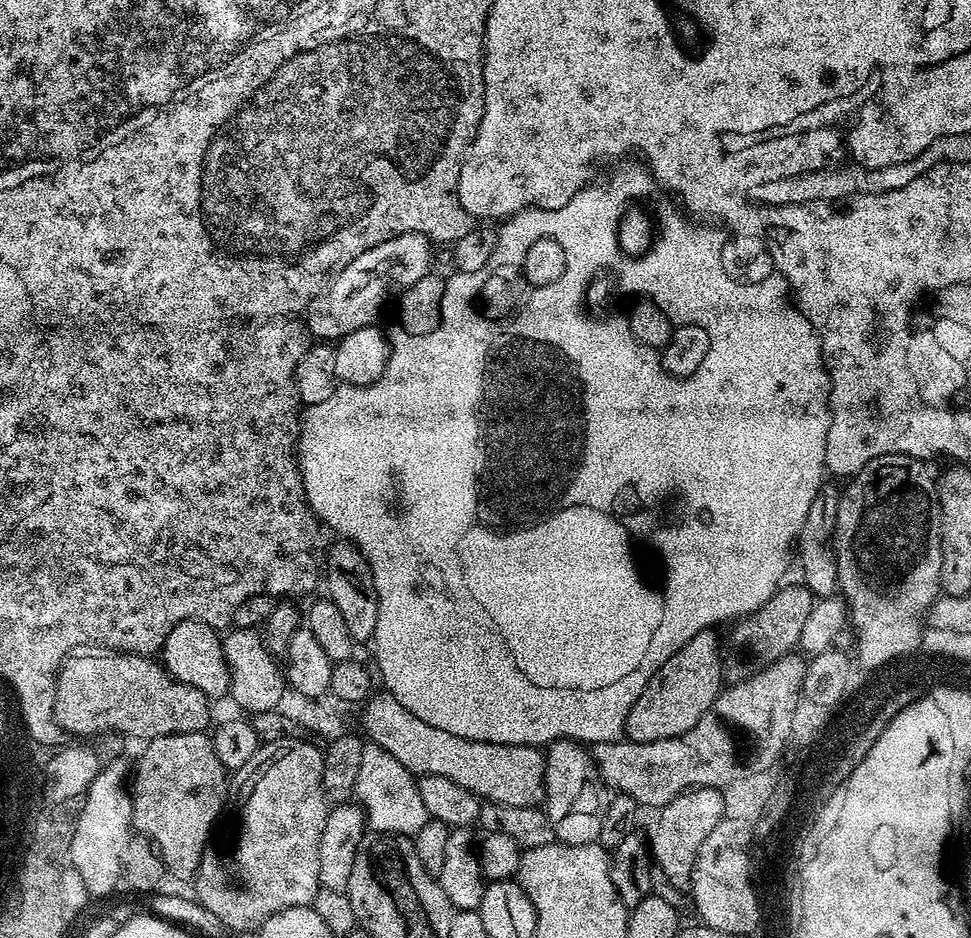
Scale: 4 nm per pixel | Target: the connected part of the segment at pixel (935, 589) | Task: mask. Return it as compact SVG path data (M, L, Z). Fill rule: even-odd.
M886 454L866 462L862 470L847 481L848 485L843 485L838 502L838 518L836 519L836 535L834 537L834 547L836 550L836 565L838 566L838 592L845 604L848 606L848 619L850 627L855 632L854 656L860 659L860 664L864 668L880 668L883 664L888 664L891 660L896 660L899 656L904 656L907 652L912 652L921 647L921 636L926 629L925 617L929 615L929 608L941 595L940 591L940 571L942 570L942 546L940 545L940 503L936 493L937 477L932 476L928 469L929 465L923 460L916 460L913 456L906 454Z

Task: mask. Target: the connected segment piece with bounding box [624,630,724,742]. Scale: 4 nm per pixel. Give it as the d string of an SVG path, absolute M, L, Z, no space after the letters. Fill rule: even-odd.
M712 630L694 634L694 638L690 638L682 650L678 650L657 670L626 718L624 736L627 739L634 742L658 742L662 738L686 734L690 726L698 726L698 718L710 710L722 691L722 640L716 634Z

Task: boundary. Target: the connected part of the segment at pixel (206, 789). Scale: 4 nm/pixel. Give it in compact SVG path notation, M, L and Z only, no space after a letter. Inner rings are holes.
M195 732L194 734L170 734L169 736L159 736L153 740L147 741L143 745L144 753L140 756L136 768L134 764L134 775L130 780L130 791L132 794L132 826L139 835L144 836L152 841L159 852L161 860L164 862L165 869L169 873L172 872L176 876L195 877L198 866L205 859L204 847L208 844L208 835L212 832L212 827L216 824L216 819L220 816L220 811L224 808L224 799L228 796L228 779L229 773L222 766L222 762L218 762L218 754L214 754L214 746L212 745L212 737L208 732Z

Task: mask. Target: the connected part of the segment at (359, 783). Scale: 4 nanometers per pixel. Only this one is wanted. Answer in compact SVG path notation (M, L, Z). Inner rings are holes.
M370 742L364 747L354 791L355 799L364 809L367 825L375 833L394 833L412 838L430 818L418 794L415 777L398 759L377 744Z

